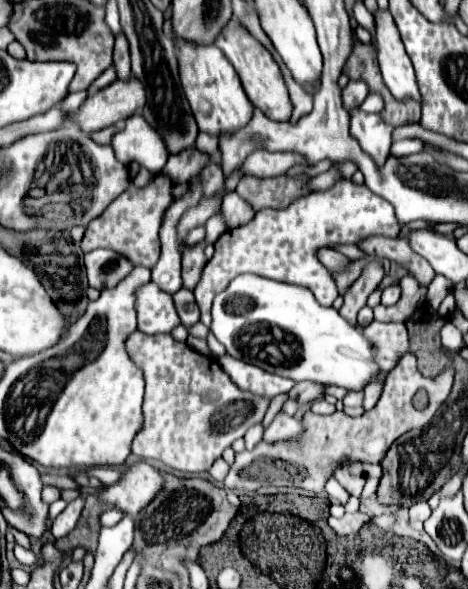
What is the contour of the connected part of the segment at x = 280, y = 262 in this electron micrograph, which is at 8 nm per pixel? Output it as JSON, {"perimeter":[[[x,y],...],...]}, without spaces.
{"perimeter":[[[340,180],[330,190],[298,198],[294,206],[284,210],[264,208],[254,216],[254,220],[234,230],[226,230],[216,240],[216,252],[206,264],[198,286],[194,288],[194,296],[200,306],[200,322],[210,326],[210,308],[214,296],[222,292],[232,278],[244,272],[306,286],[322,306],[332,306],[332,302],[338,298],[338,288],[332,272],[320,264],[316,252],[320,248],[332,248],[340,244],[358,244],[370,236],[398,238],[398,234],[400,224],[392,206],[378,194],[372,194],[366,184],[358,186],[352,180]]]}

